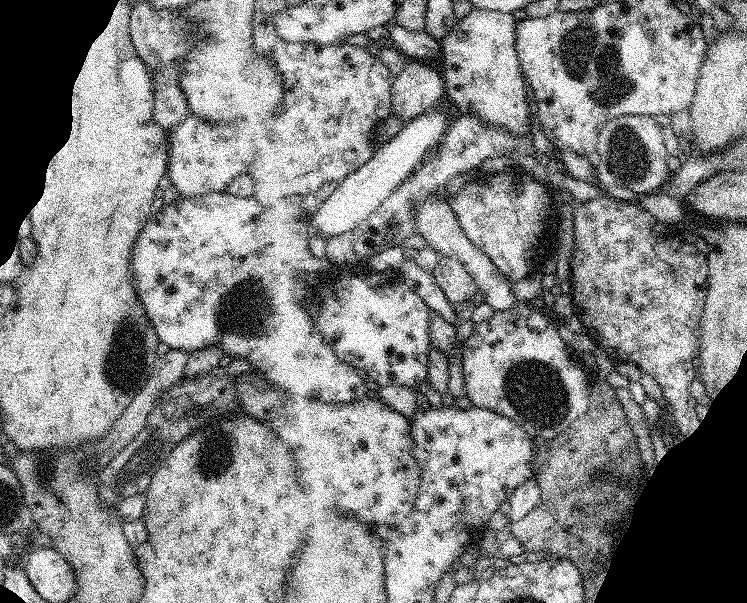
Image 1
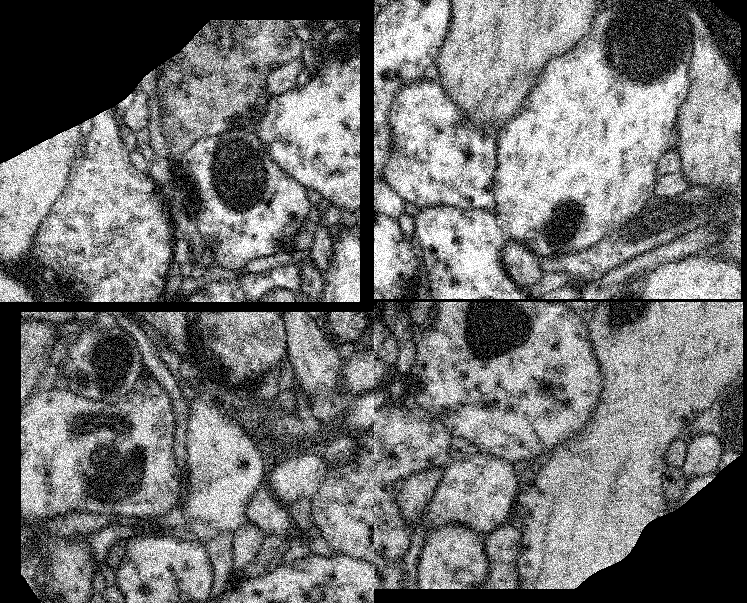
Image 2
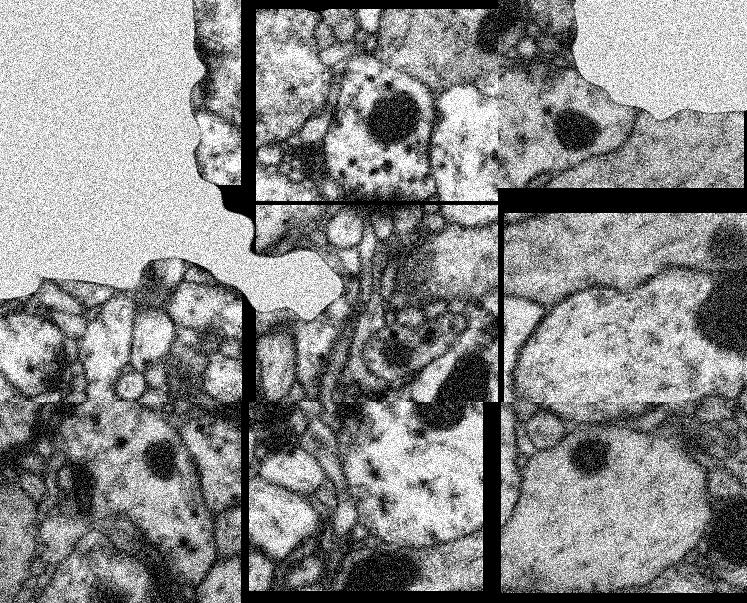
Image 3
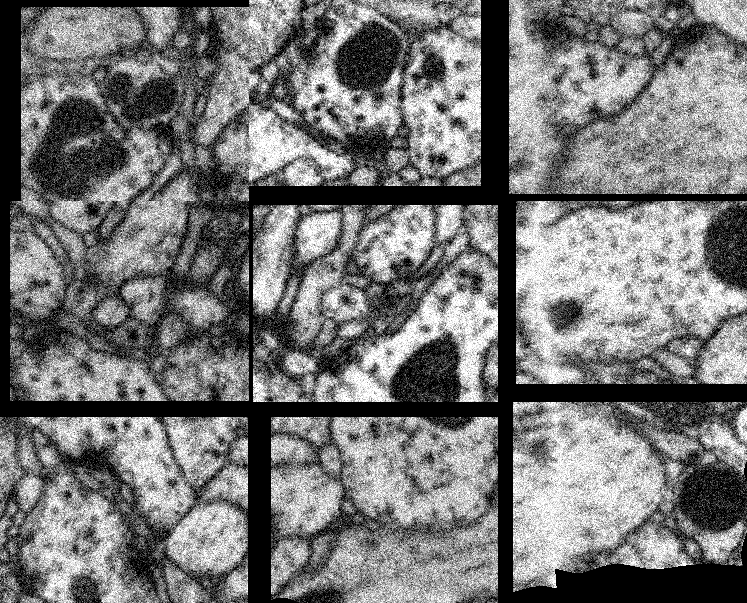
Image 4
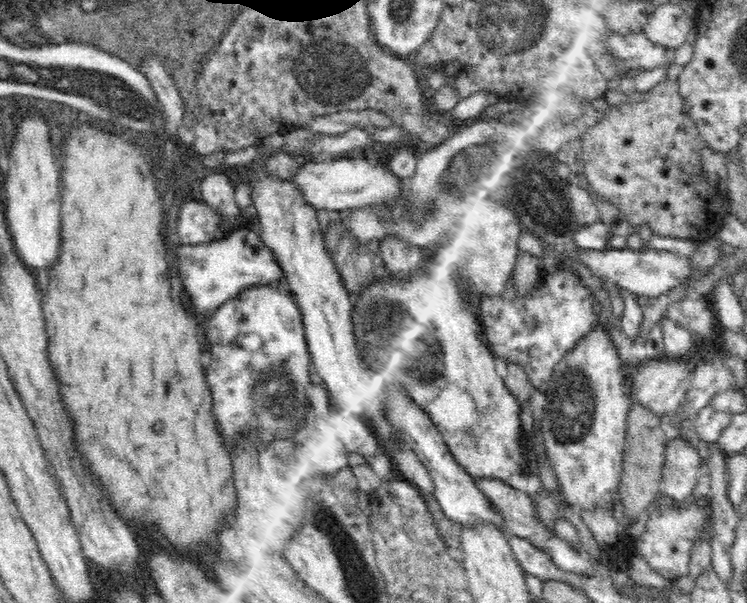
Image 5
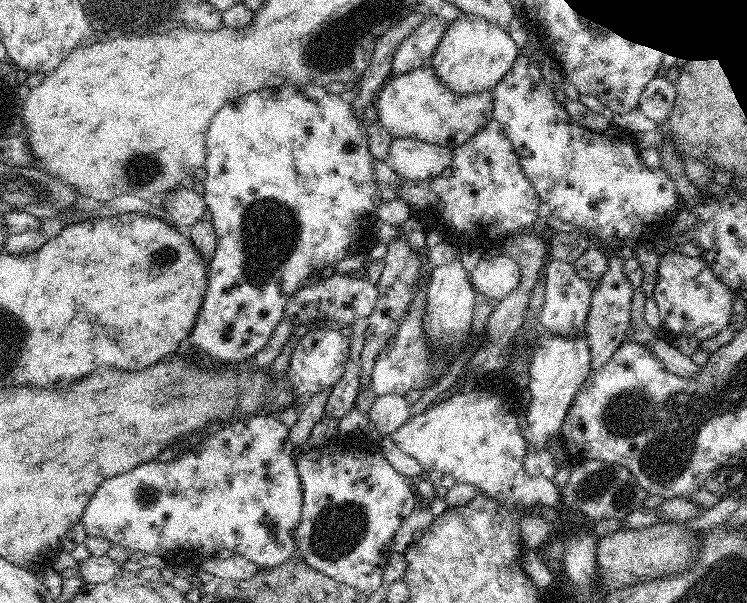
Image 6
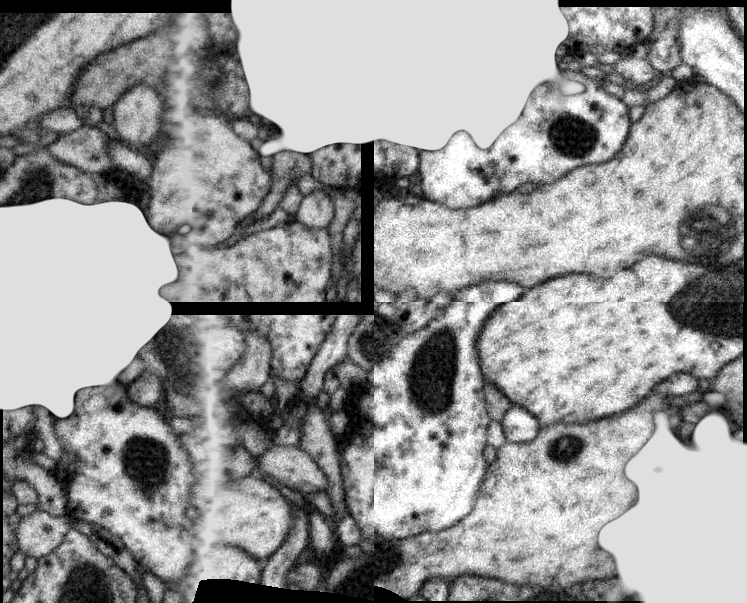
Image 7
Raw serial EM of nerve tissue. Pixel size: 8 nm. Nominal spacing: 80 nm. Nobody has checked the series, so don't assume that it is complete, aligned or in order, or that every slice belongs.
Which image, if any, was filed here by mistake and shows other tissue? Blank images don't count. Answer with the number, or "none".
5

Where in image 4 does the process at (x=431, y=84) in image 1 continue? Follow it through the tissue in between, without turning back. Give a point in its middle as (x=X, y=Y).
(x=203, y=310)

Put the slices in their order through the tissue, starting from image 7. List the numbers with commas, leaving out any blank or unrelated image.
7, 3, 6, 4, 2, 1

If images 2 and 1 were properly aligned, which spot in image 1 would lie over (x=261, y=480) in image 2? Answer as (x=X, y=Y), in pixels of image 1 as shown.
(x=445, y=91)

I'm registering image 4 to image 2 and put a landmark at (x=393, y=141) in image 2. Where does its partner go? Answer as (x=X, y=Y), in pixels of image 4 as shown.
(x=476, y=157)

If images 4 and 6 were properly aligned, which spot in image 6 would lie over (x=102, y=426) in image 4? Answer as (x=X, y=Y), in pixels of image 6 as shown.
(x=590, y=168)

